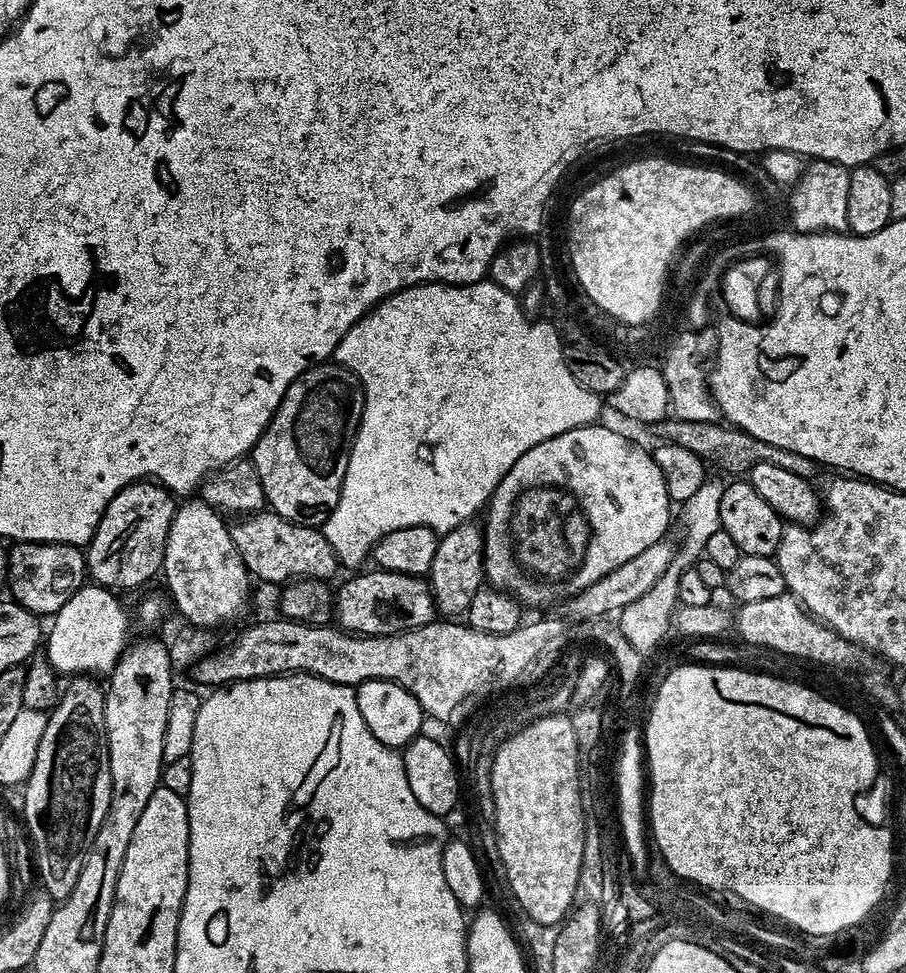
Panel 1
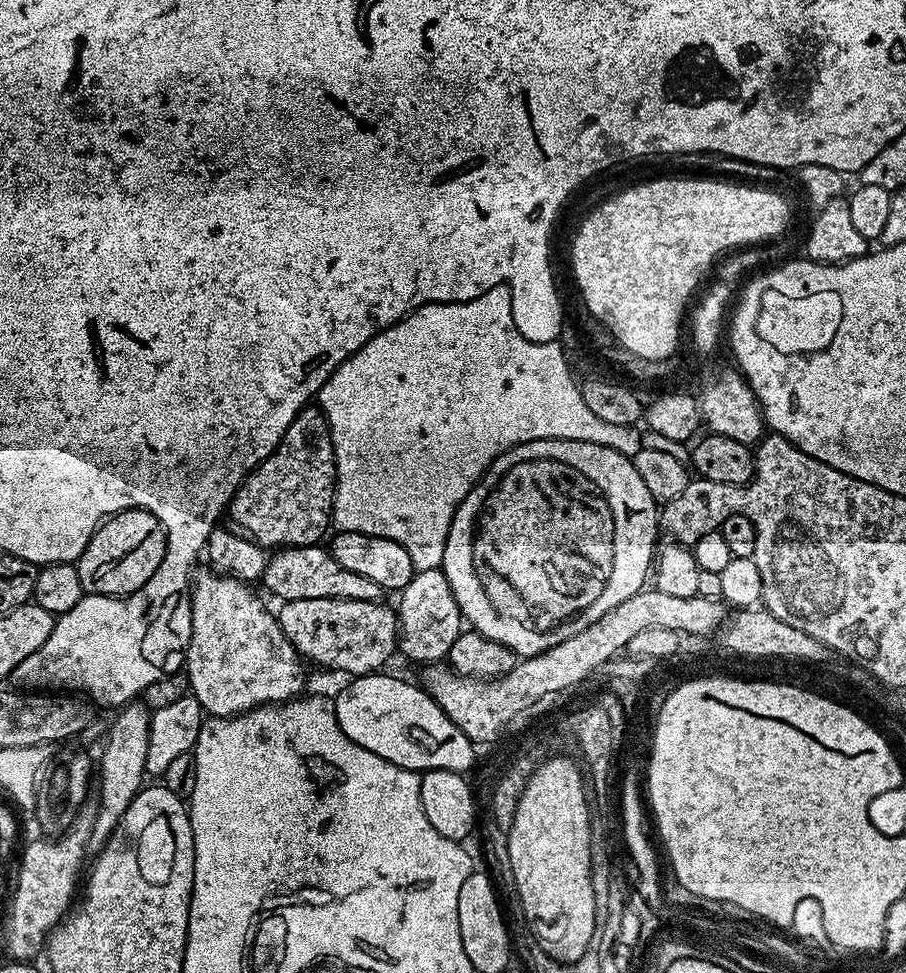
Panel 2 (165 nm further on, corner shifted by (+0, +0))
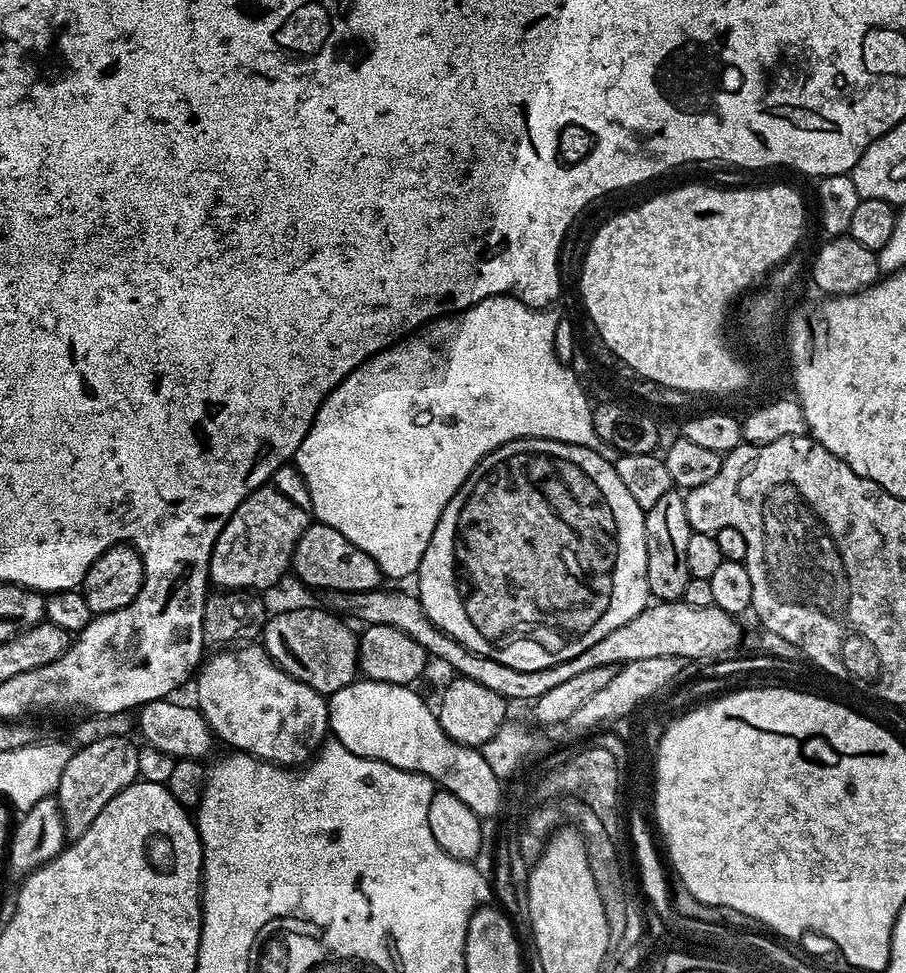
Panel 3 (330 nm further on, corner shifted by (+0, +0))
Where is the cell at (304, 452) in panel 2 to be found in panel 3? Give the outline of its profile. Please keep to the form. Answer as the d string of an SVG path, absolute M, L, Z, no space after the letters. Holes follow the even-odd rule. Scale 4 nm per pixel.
M295 466L274 470L274 474L270 474L270 478L262 482L262 486L258 486L258 490L254 490L241 502L238 510L234 510L234 514L226 522L222 534L218 534L214 542L214 550L210 554L209 581L217 589L229 592L247 592L274 587L284 575L289 575L296 543L313 520L310 494L306 482L300 476L300 471Z

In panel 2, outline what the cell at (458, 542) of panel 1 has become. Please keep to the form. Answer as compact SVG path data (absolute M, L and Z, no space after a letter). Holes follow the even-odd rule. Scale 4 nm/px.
M440 568L422 570L413 575L406 587L399 589L398 607L398 652L406 659L413 660L416 666L440 662L445 659L462 631L460 607L450 590Z

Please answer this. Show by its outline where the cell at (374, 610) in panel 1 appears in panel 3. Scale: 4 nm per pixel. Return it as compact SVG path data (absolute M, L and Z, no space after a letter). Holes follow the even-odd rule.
M292 608L277 616L276 613L269 615L262 647L274 663L286 669L294 678L306 682L306 686L314 690L331 694L357 679L360 641L357 633L352 633L353 625L347 619L325 608Z

